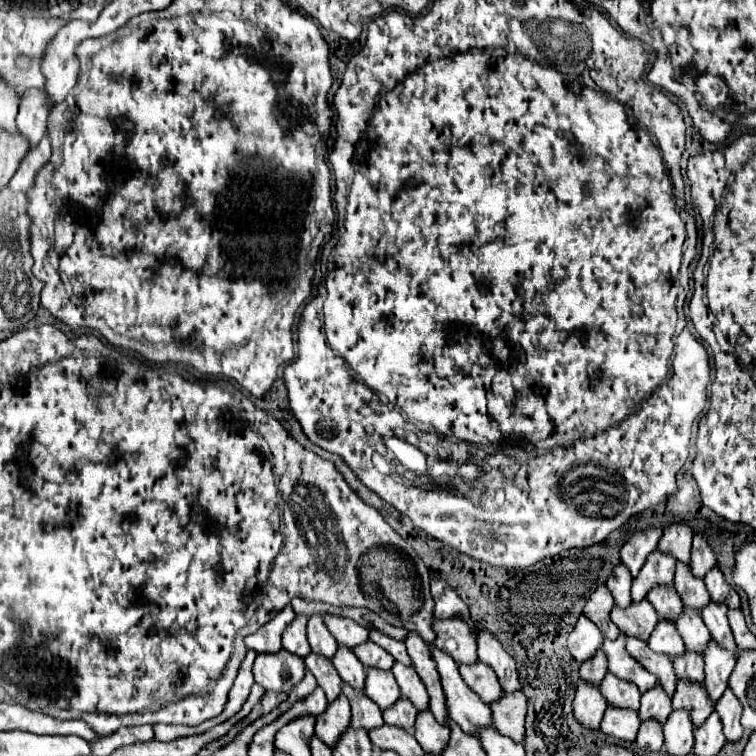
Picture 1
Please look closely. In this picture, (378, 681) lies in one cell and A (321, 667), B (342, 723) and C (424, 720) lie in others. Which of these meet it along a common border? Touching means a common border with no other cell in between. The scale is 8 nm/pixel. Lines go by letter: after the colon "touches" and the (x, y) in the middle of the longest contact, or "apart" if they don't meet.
A: apart
B: apart
C: apart

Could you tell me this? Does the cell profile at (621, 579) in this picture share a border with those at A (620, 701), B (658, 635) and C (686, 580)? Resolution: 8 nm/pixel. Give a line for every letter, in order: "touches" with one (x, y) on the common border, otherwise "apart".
A: apart
B: apart
C: apart

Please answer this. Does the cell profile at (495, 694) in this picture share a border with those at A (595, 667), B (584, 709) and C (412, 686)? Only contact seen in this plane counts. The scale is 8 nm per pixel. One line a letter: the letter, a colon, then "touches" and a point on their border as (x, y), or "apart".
A: apart
B: apart
C: apart

